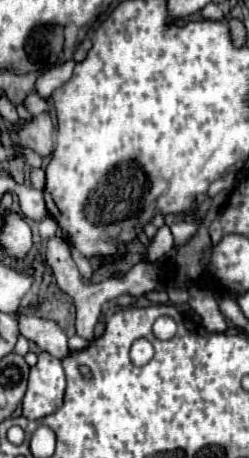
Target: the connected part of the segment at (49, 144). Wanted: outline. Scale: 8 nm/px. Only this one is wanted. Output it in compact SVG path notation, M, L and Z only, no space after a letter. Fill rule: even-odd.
M48 114L34 116L34 120L26 122L26 126L18 132L20 144L32 148L40 156L50 156L54 150L54 124Z

